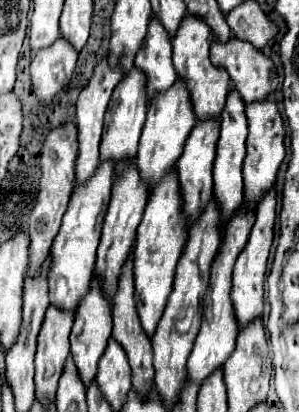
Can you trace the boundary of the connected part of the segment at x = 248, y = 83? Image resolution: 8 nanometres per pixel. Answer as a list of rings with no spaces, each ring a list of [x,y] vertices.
[[[212,40],[210,58],[212,58],[212,64],[216,68],[228,72],[230,86],[240,92],[240,98],[244,100],[246,106],[252,104],[252,102],[260,102],[264,98],[268,98],[270,92],[276,90],[276,86],[278,86],[278,74],[276,74],[276,68],[274,68],[272,60],[268,60],[262,52],[254,50],[248,42],[230,40],[228,44],[220,44],[220,42]]]

